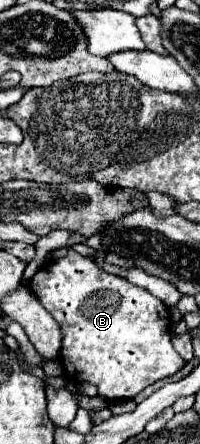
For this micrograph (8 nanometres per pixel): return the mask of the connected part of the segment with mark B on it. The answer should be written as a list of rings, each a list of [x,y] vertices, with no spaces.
[[[68,250],[66,258],[40,268],[32,276],[30,288],[60,326],[60,362],[70,382],[90,382],[98,388],[98,396],[106,400],[128,400],[140,394],[148,384],[172,376],[184,366],[184,360],[170,342],[170,312],[164,302],[152,296],[148,290],[130,284],[126,278],[102,270],[90,258]]]

